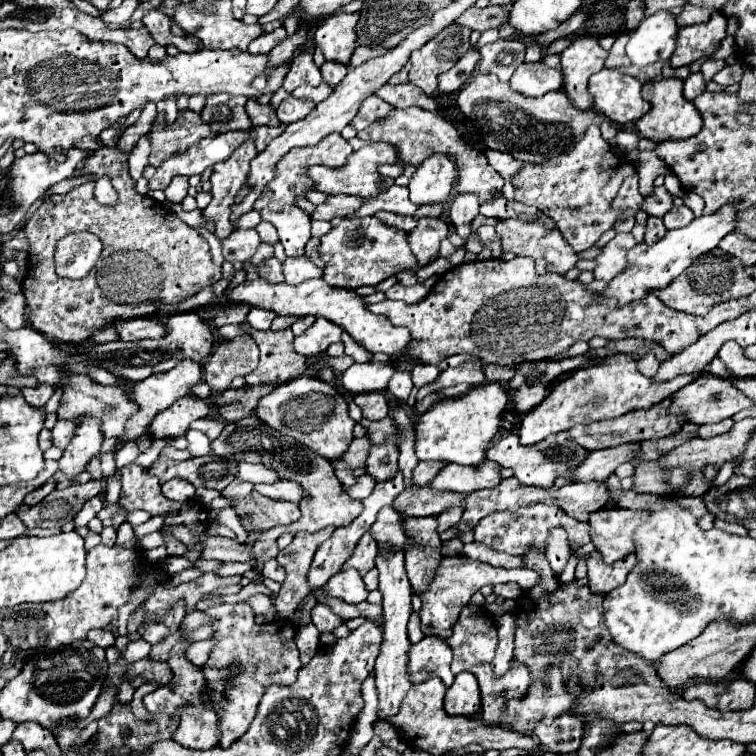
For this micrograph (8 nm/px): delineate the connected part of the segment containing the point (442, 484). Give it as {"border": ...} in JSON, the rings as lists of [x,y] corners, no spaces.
{"border":[[[485,460],[483,464],[471,468],[461,464],[447,464],[431,482],[435,490],[453,490],[453,492],[475,492],[481,488],[493,488],[501,480],[499,464]]]}

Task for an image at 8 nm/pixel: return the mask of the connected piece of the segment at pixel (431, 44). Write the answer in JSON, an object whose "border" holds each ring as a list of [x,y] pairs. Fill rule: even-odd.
{"border":[[[457,24],[447,26],[435,38],[431,38],[423,48],[411,54],[411,70],[407,80],[419,86],[423,92],[433,94],[437,90],[437,76],[455,66],[455,62],[471,48],[469,28],[459,28]]]}

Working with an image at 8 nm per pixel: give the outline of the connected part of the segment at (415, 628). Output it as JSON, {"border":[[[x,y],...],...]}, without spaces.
{"border":[[[411,612],[411,618],[409,618],[409,642],[415,644],[421,638],[423,638],[423,634],[421,634],[421,628],[419,628],[419,614]]]}

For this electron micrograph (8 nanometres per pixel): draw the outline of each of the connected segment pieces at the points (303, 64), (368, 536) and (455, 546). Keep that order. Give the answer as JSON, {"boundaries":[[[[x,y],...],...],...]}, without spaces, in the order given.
{"boundaries":[[[[301,50],[293,58],[293,64],[291,64],[291,70],[285,76],[283,88],[287,92],[293,92],[301,84],[311,84],[311,86],[321,84],[321,72],[313,62],[313,52],[309,52],[309,50]]],[[[365,532],[361,536],[359,544],[355,546],[355,552],[351,554],[351,558],[347,560],[347,564],[343,568],[345,570],[355,568],[355,570],[359,570],[361,576],[365,576],[371,568],[375,568],[375,556],[377,556],[377,542],[371,532]]],[[[457,537],[443,543],[441,553],[443,556],[462,554],[464,543]]]]}

